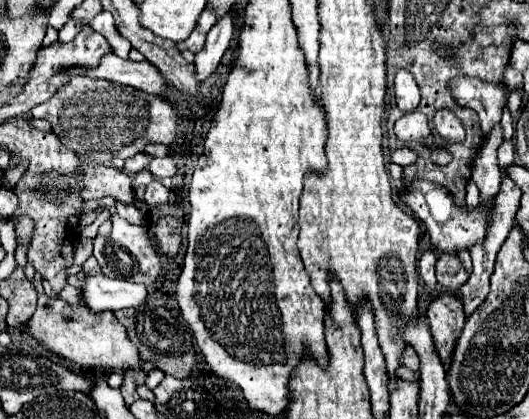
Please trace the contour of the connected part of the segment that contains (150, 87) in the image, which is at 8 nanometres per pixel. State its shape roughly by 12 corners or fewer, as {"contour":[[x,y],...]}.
{"contour":[[113,53],[95,69],[69,67],[145,93],[163,93],[165,77],[147,61],[133,63]]}

